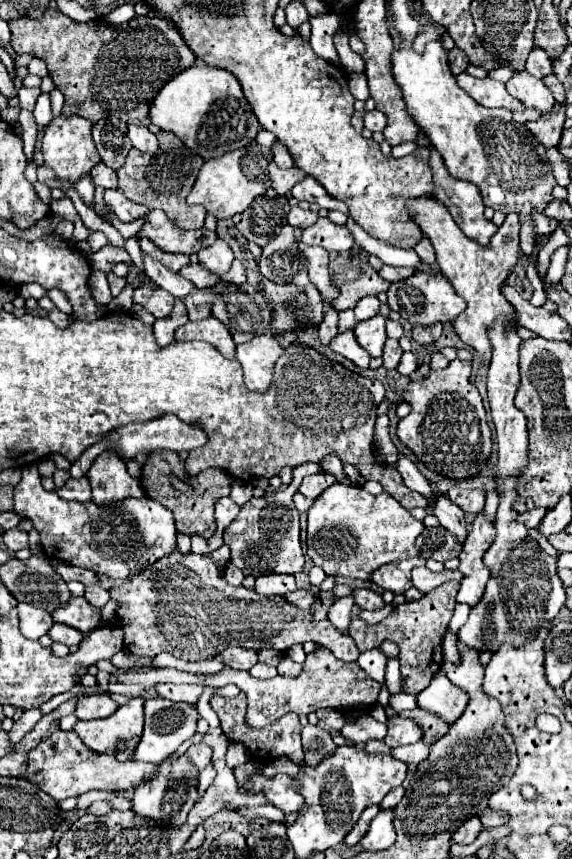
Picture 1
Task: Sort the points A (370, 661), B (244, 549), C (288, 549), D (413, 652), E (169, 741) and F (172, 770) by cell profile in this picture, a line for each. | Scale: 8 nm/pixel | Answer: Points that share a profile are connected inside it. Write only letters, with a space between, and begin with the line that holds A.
A
B C
D
E
F

